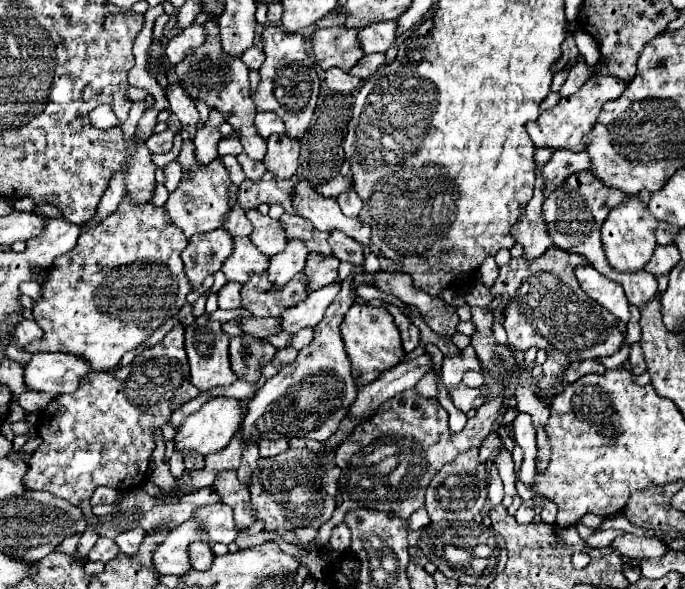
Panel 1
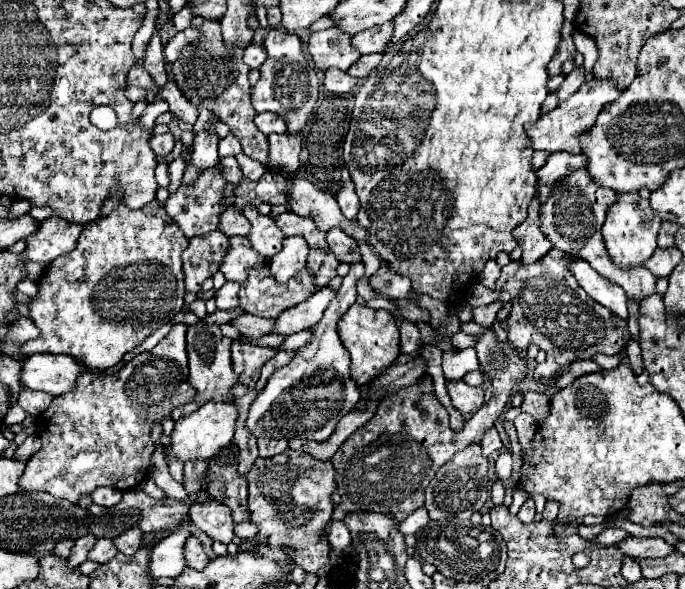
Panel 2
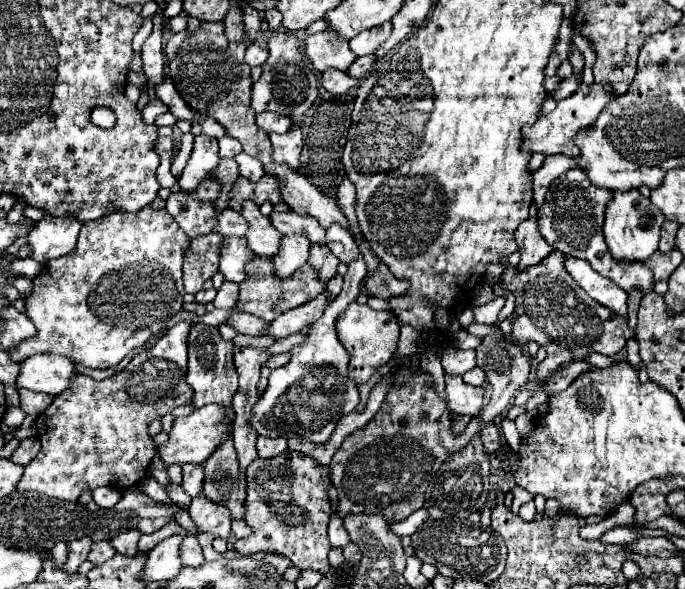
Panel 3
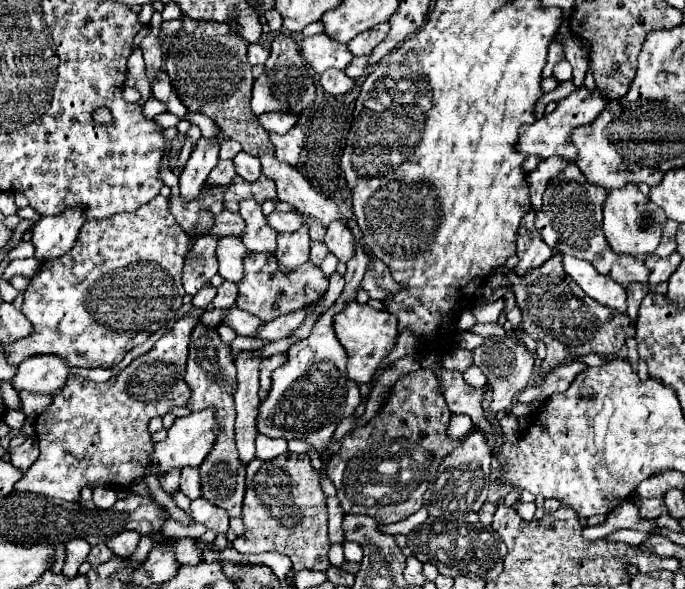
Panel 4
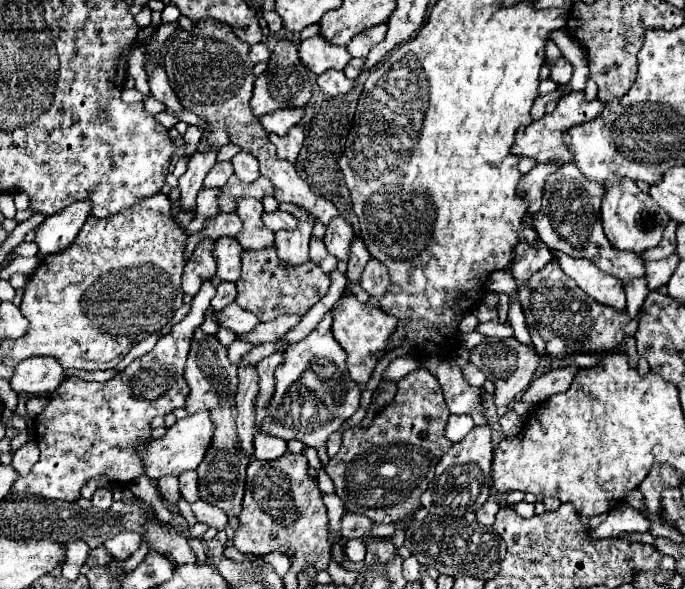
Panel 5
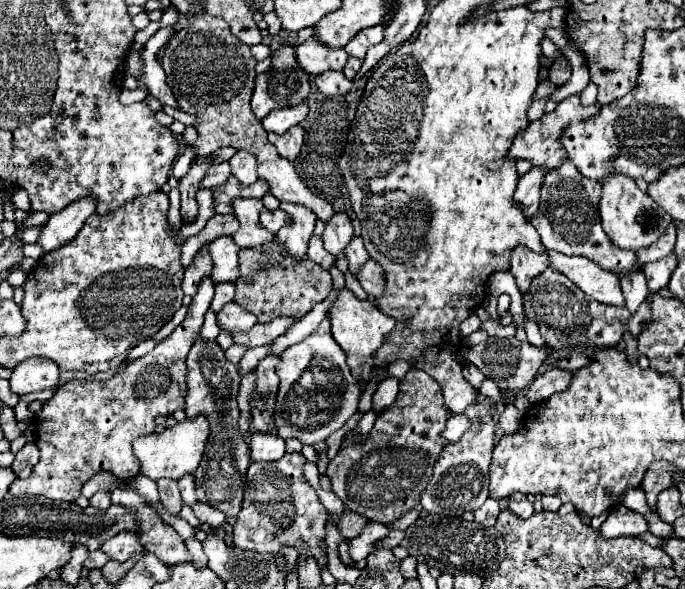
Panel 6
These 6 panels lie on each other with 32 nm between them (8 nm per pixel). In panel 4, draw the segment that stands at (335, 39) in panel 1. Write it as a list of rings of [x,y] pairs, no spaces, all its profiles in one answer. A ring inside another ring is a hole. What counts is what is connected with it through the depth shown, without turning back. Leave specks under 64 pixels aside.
[[[324,32],[304,38],[302,54],[318,74],[326,68],[344,70],[354,58],[354,54],[348,50],[348,44],[342,44]]]

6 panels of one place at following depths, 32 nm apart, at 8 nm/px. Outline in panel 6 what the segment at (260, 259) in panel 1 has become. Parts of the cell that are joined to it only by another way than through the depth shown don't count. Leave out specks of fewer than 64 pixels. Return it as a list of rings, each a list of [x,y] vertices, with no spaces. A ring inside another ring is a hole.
[[[222,236],[210,242],[210,248],[212,248],[212,260],[216,264],[216,272],[212,272],[212,280],[236,282],[240,276],[240,264],[238,264],[240,246],[230,236]]]

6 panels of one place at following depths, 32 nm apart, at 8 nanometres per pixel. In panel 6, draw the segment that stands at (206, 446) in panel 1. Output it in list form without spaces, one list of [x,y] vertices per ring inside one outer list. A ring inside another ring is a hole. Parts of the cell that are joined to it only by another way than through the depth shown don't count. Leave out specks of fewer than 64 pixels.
[[[196,416],[196,418],[186,418],[182,422],[176,422],[170,430],[166,428],[160,436],[144,436],[136,440],[134,444],[134,456],[140,460],[140,470],[144,476],[158,480],[158,478],[180,478],[188,472],[194,472],[202,460],[206,442],[210,438],[210,422],[208,416]]]

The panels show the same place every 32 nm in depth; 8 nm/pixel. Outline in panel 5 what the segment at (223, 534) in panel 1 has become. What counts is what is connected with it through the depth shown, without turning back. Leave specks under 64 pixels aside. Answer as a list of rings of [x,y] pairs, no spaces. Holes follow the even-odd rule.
[[[196,500],[196,504],[192,504],[192,512],[196,516],[198,522],[206,524],[208,528],[216,528],[216,530],[224,530],[228,526],[228,516],[226,512],[212,508],[212,504],[204,502],[204,500]]]

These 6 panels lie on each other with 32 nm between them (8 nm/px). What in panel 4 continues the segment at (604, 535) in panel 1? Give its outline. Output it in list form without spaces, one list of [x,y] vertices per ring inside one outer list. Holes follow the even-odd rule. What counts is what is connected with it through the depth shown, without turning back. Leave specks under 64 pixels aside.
[[[616,530],[606,536],[606,540],[610,540],[610,542],[626,542],[626,544],[640,544],[646,538],[648,538],[648,534],[638,532],[638,530]]]

